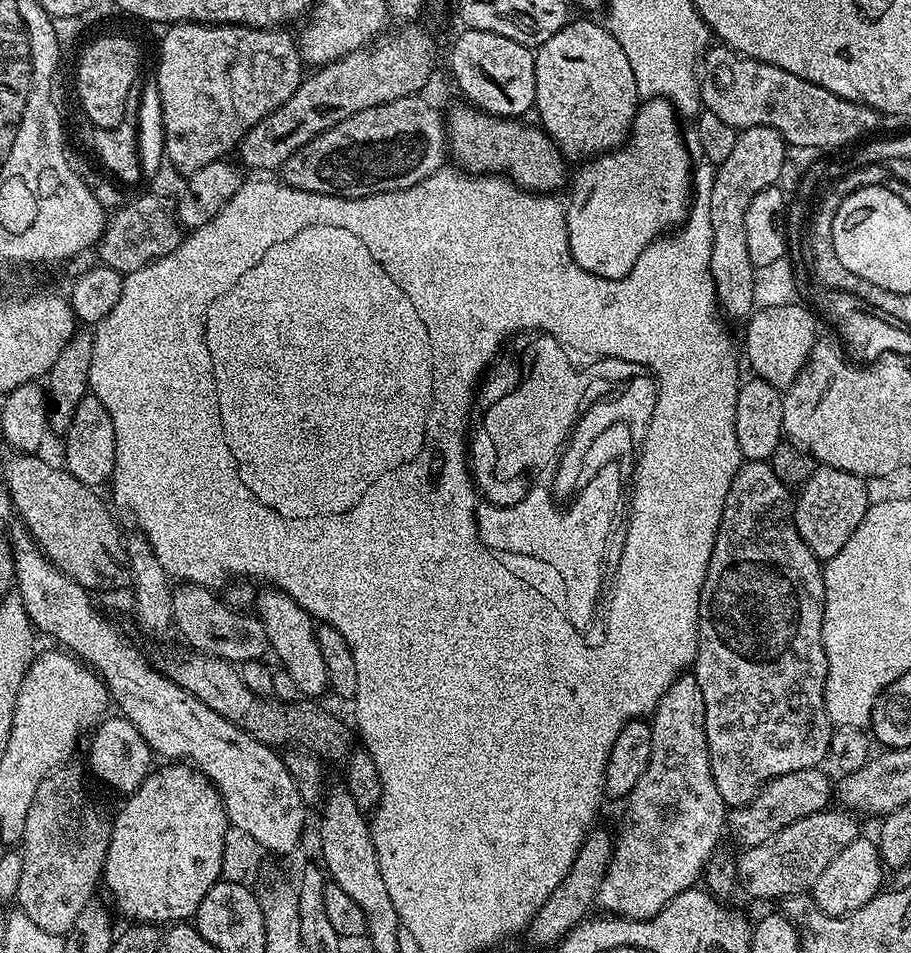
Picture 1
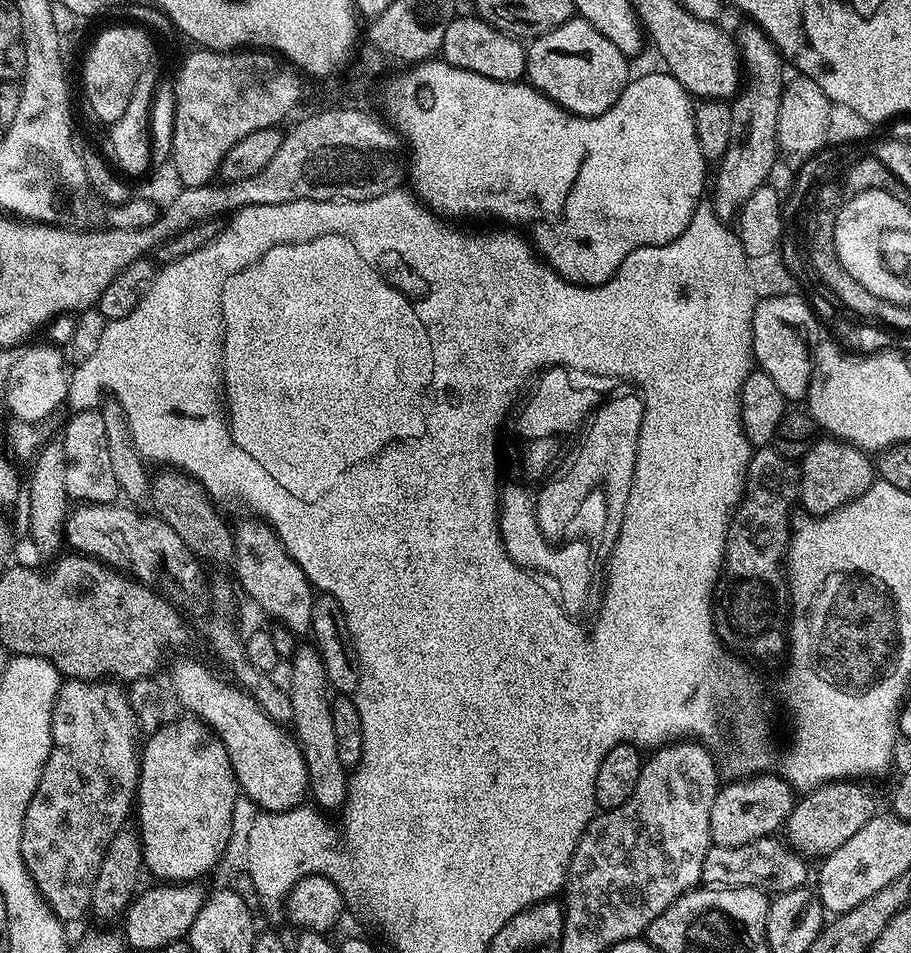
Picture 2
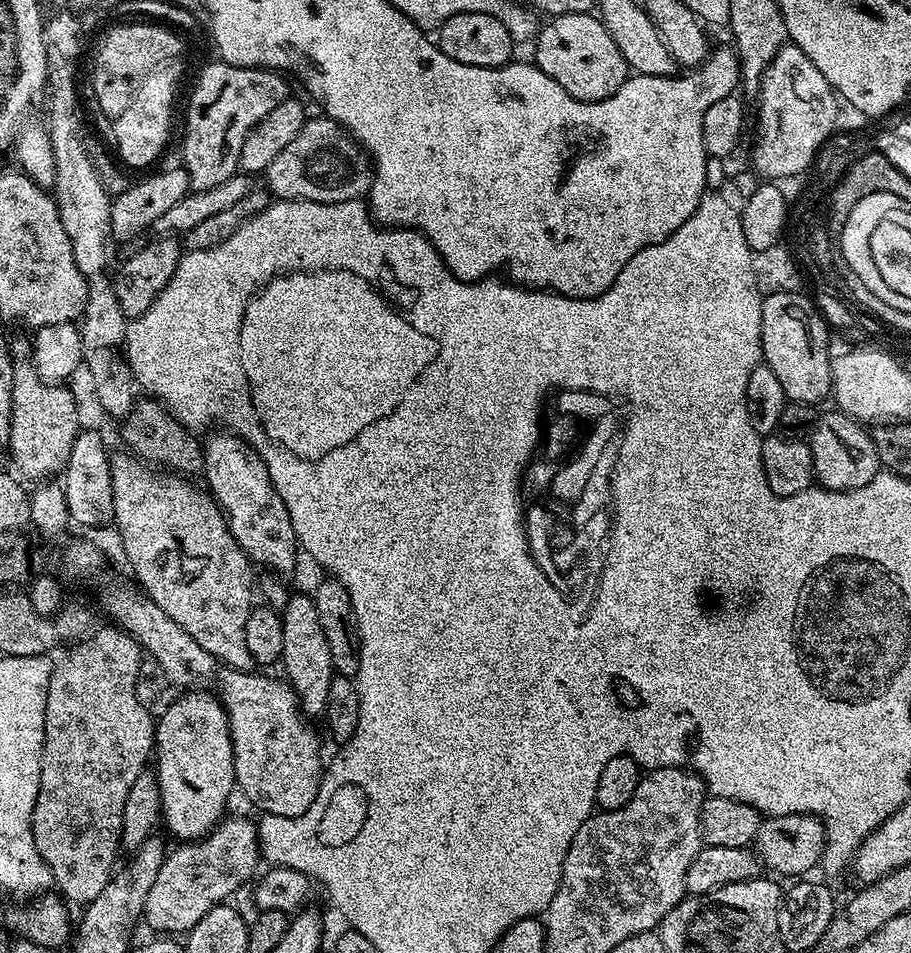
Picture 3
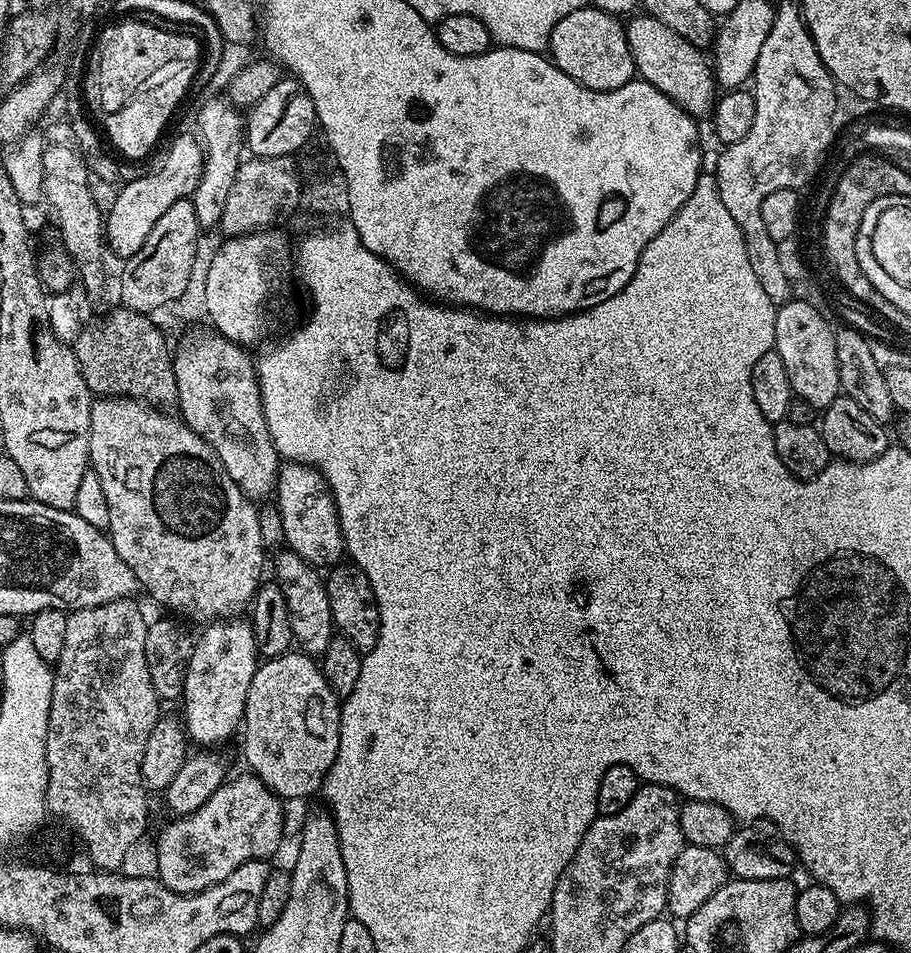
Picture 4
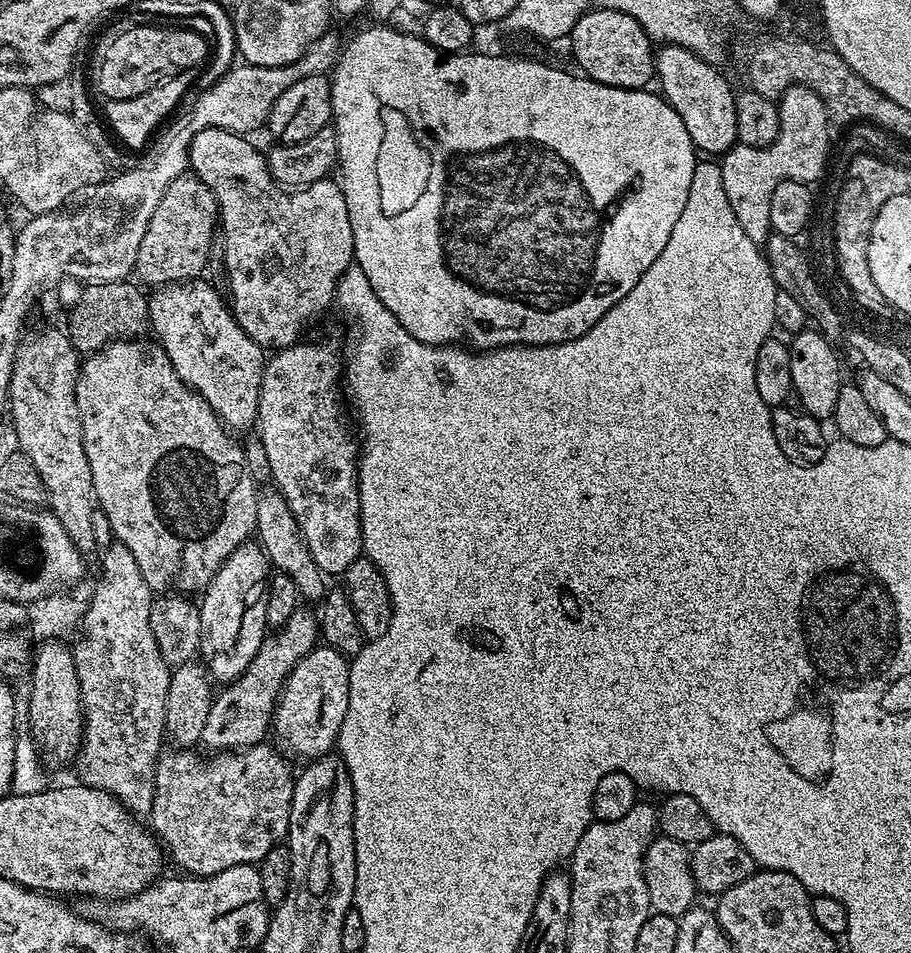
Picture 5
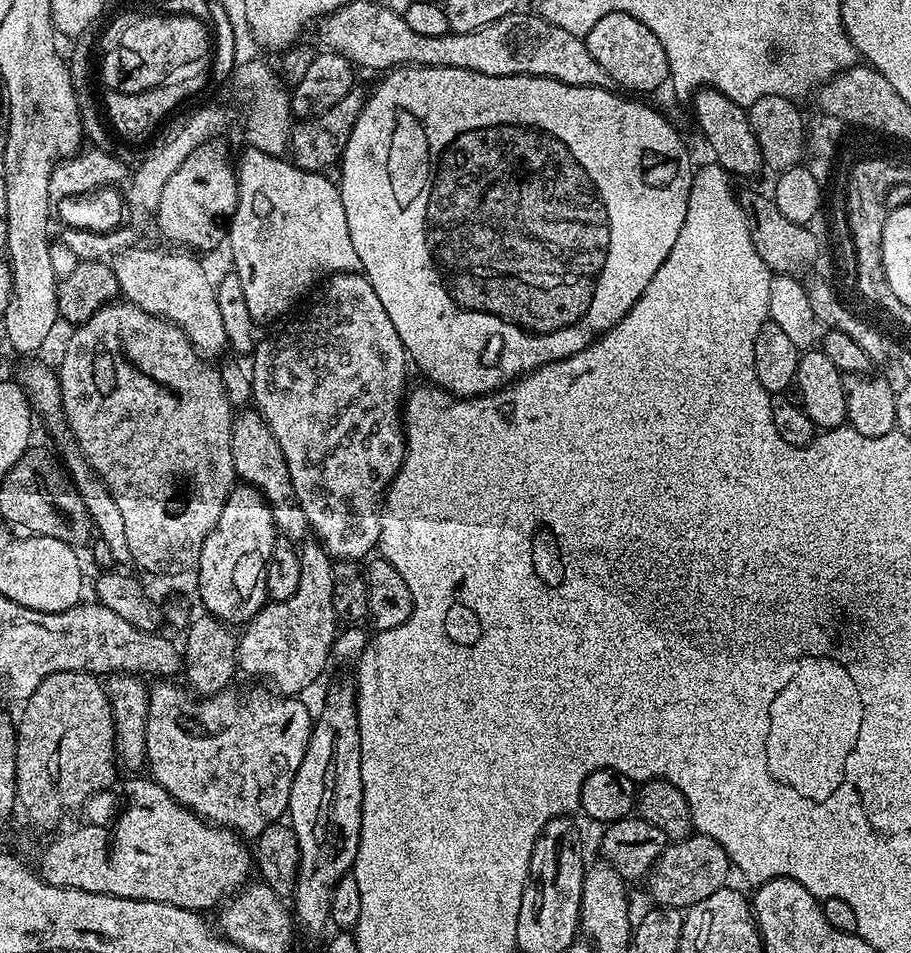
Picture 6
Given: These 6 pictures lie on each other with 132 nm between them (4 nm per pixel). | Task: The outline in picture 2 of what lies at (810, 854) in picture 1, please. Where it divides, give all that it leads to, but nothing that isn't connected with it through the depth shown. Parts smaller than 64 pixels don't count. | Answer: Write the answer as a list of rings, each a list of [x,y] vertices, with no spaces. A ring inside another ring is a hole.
[[[780,838],[755,840],[746,846],[713,844],[706,862],[702,864],[701,881],[705,885],[722,888],[759,888],[765,894],[779,894],[805,887],[809,883],[809,861],[783,839],[776,839]]]

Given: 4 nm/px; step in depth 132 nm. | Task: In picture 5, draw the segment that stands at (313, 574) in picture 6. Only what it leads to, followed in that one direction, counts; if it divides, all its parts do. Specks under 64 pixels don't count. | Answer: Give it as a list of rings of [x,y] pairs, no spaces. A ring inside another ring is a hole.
[[[298,610],[290,614],[287,622],[265,636],[264,645],[260,647],[258,654],[254,654],[254,660],[250,662],[250,666],[246,666],[244,673],[215,693],[210,714],[206,714],[206,726],[202,726],[199,738],[201,745],[205,744],[213,753],[231,752],[252,748],[269,735],[284,680],[294,670],[295,664],[318,644],[317,617],[304,611]]]

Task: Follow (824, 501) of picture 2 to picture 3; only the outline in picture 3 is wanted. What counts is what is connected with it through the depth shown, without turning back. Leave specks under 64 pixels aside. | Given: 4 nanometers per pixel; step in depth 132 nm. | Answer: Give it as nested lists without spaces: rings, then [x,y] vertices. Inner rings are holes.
[[[839,410],[831,411],[821,411],[816,423],[810,428],[810,433],[812,433],[812,437],[810,437],[812,445],[812,475],[819,487],[829,488],[835,492],[849,492],[858,486],[866,486],[866,482],[873,480],[877,472],[881,471],[882,465],[878,458],[878,450],[872,441],[871,431],[861,424],[859,420],[848,416],[845,412]]]

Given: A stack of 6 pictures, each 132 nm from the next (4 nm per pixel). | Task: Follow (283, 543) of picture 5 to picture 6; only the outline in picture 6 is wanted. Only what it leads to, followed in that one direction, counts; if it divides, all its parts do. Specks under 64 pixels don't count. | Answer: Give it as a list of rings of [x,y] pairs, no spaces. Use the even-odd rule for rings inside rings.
[[[240,410],[233,415],[230,450],[234,454],[237,477],[247,487],[257,488],[265,502],[272,507],[277,533],[285,540],[303,541],[310,529],[306,514],[300,509],[300,503],[294,494],[294,482],[290,482],[290,466],[286,466],[286,454],[282,454],[278,438],[274,438],[270,426],[259,412]]]

